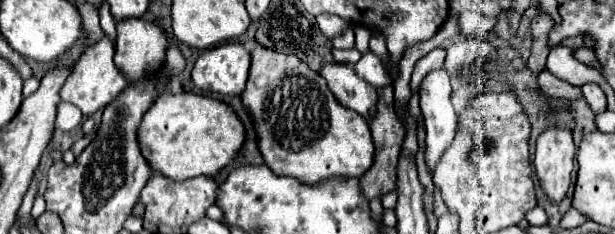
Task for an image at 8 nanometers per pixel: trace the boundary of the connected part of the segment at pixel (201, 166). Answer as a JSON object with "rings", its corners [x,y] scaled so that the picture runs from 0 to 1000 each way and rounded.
{"rings":[[[288,393],[262,402],[252,427],[229,513],[223,598],[249,735],[278,769],[304,769],[327,744],[346,752],[369,709],[395,624],[398,547],[385,487],[363,436],[324,402]]]}

